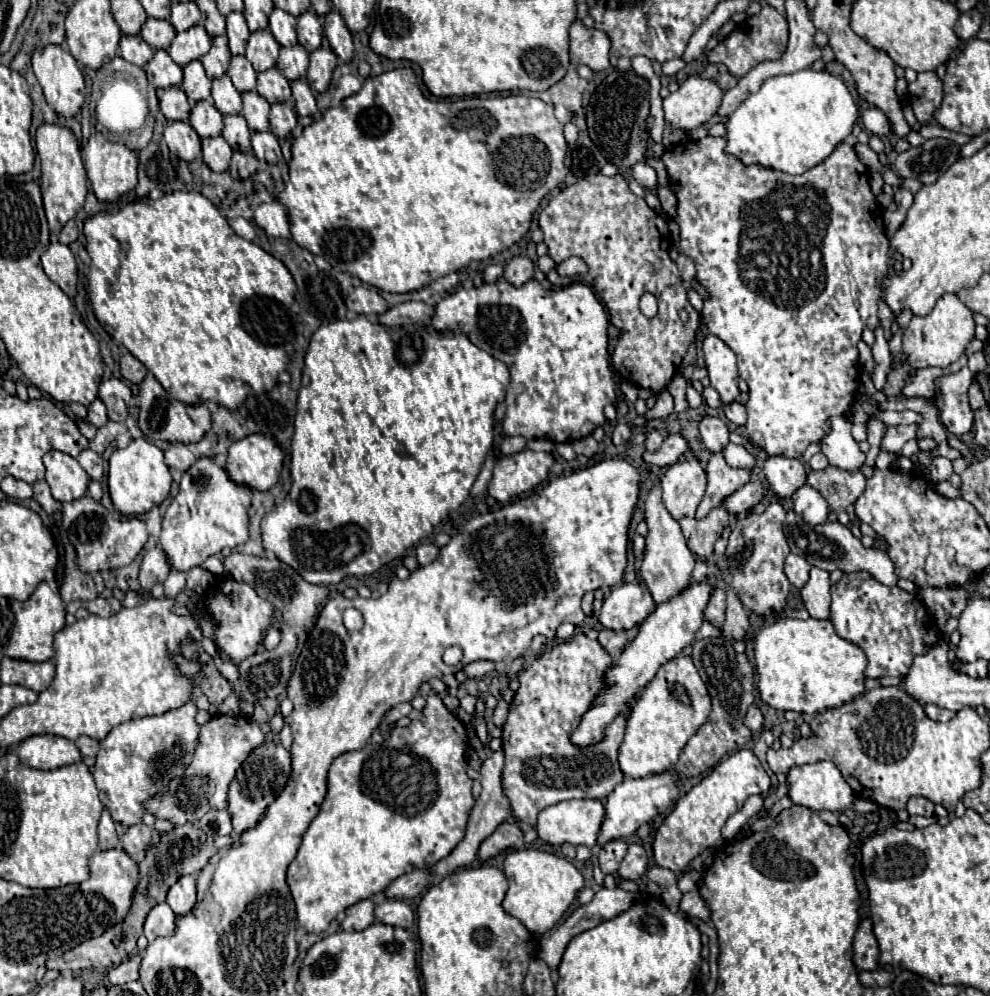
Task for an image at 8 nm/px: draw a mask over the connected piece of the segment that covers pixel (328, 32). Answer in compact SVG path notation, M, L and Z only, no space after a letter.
M329 12L323 18L323 26L325 26L325 38L329 40L331 50L339 56L341 62L351 62L353 58L353 38L349 28L345 26L343 18L339 16L339 12Z

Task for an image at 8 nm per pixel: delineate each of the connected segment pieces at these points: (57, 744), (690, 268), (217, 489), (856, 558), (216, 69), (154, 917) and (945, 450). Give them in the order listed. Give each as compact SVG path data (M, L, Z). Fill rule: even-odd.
M31 736L17 746L17 756L23 764L37 770L55 770L81 762L75 742L61 736Z
M679 254L679 258L677 258L677 268L679 268L679 274L681 274L681 278L683 278L685 282L691 282L691 280L695 278L695 264L693 264L687 256Z
M199 458L181 478L179 494L171 500L165 516L163 516L163 528L159 536L159 544L167 556L167 562L173 570L189 572L193 566L201 566L209 556L219 554L223 548L235 548L239 544L245 544L249 538L249 510L251 504L251 490L247 486L239 486L233 480L229 480L225 468L219 468L213 458Z
M787 512L787 520L783 524L783 530L785 530L791 552L797 556L803 556L811 566L823 568L827 572L841 570L845 574L853 574L853 572L863 570L887 586L895 586L899 582L899 576L895 574L895 564L889 558L889 554L881 548L865 548L861 544L861 540L855 538L851 534L851 530L839 522L825 522L825 524L811 528L807 522L803 522L803 518L795 516L795 512Z
M215 36L211 40L211 50L201 58L201 64L207 72L207 76L213 80L213 78L219 78L227 72L229 60L231 60L231 52L229 52L229 46L227 46L227 38Z
M161 902L153 906L145 920L145 936L149 942L153 942L157 936L171 936L175 928L175 914L171 912L167 902Z
M927 398L903 400L903 404L897 410L905 410L905 408L921 412L923 422L919 424L917 438L933 438L939 444L937 450L933 450L933 456L945 456L949 460L955 460L955 458L961 456L957 450L953 450L953 448L947 446L947 440L945 440L947 438L947 428L941 424L939 410L937 410L937 406L931 400L927 400Z

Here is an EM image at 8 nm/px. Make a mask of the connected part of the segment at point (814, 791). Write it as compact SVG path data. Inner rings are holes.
M829 760L793 766L787 772L789 798L809 810L843 812L853 804L853 792Z

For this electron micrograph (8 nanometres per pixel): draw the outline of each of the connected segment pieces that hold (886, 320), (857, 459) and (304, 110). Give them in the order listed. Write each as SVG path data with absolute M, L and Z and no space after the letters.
M881 294L881 300L879 300L879 318L881 318L881 324L885 328L885 336L887 340L891 338L891 324L893 324L893 316L891 316L891 308L887 306L883 294Z
M845 416L829 418L829 432L819 442L819 446L831 466L857 472L865 462L865 454L859 450L859 444L853 440L851 422Z
M295 80L295 82L291 82L291 90L293 90L297 114L313 116L317 112L317 104L315 104L315 92L311 90L311 86L305 80Z

